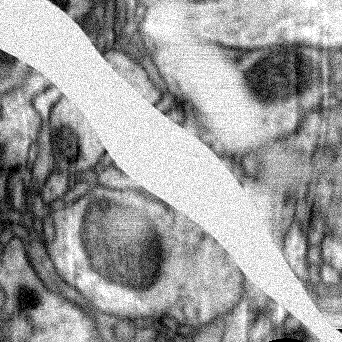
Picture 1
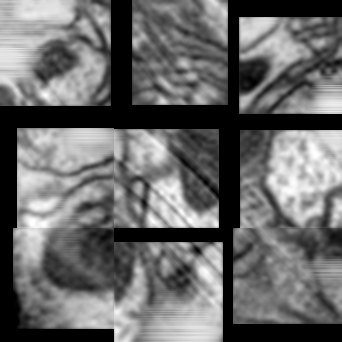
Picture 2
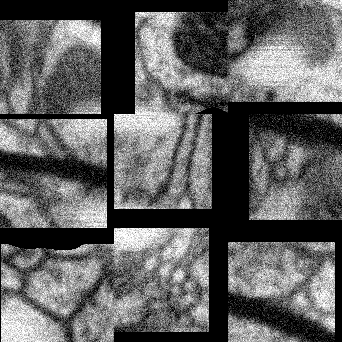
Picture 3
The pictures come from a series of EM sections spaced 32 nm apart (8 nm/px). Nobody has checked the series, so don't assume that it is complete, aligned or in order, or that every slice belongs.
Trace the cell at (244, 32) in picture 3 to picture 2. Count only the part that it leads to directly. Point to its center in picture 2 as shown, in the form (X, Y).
(204, 96)

